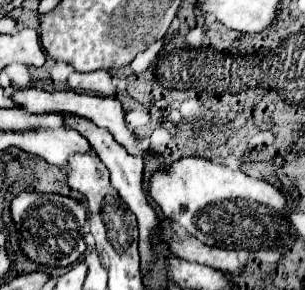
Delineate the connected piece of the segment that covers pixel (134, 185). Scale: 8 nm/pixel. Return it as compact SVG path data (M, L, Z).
M67 115L65 121L63 121L65 127L77 131L79 135L83 135L91 149L97 153L97 157L103 161L103 165L109 169L111 173L111 183L113 187L119 191L121 199L127 203L127 207L135 213L137 217L137 223L139 223L139 253L141 253L141 273L147 273L147 265L155 261L155 255L153 255L153 249L151 249L151 243L149 239L155 237L155 231L151 231L155 225L157 225L157 215L155 211L151 209L151 205L147 203L147 195L143 191L143 157L137 157L137 155L131 155L125 147L121 147L119 143L115 143L115 139L111 139L111 133L109 131L103 131L99 127L95 127L91 121L87 119L81 119L81 117L75 117L75 115Z

